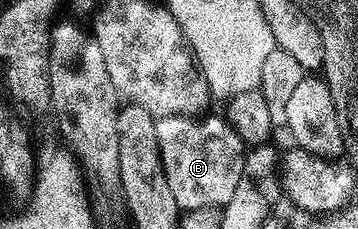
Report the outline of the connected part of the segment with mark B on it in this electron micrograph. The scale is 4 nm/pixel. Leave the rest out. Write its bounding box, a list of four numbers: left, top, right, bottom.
[155,114,245,212]

